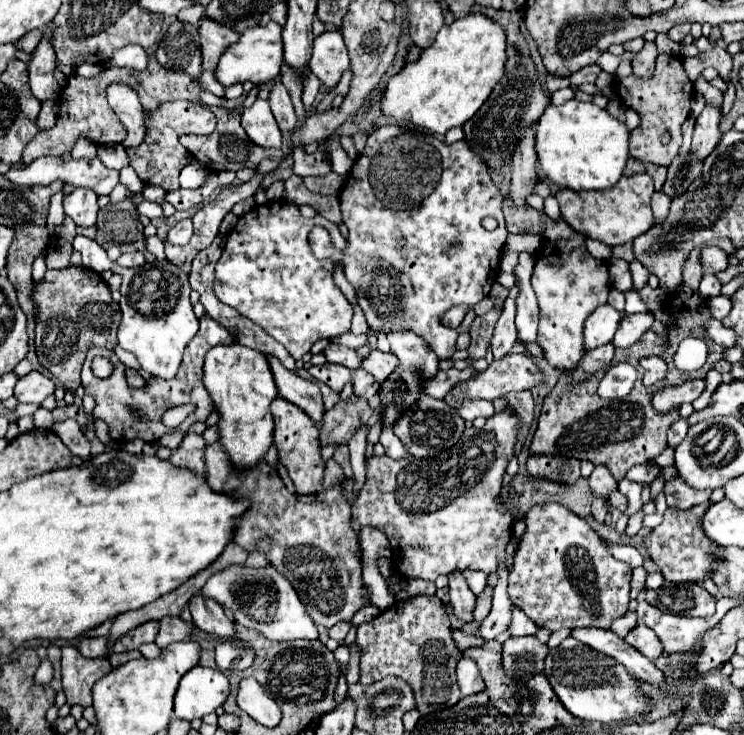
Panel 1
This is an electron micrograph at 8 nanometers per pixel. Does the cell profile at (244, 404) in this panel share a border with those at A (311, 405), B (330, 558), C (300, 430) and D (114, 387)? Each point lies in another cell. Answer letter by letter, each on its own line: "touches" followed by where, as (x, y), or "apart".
A: touches (272, 374)
B: touches (231, 461)
C: touches (272, 419)
D: touches (203, 372)

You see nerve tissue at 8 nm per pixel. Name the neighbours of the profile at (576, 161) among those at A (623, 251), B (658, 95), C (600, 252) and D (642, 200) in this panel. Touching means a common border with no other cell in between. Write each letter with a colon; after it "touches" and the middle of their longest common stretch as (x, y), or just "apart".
A: apart
B: touches (627, 144)
C: apart
D: touches (593, 189)

